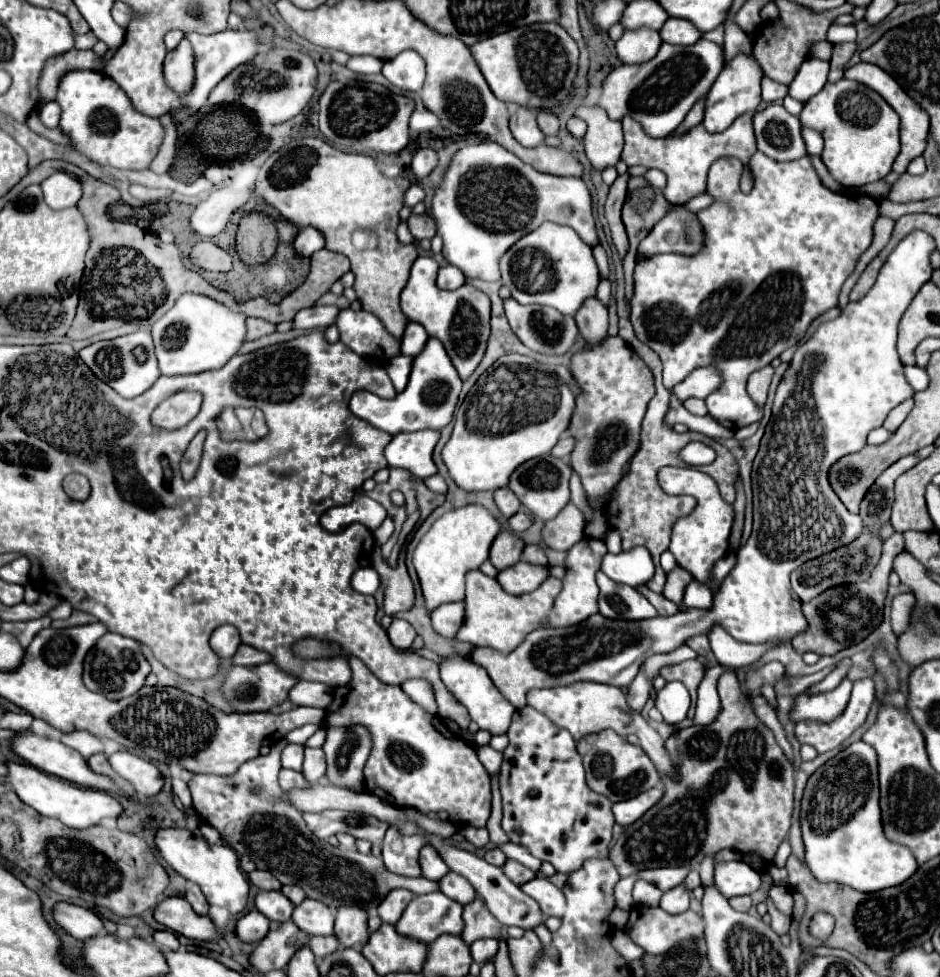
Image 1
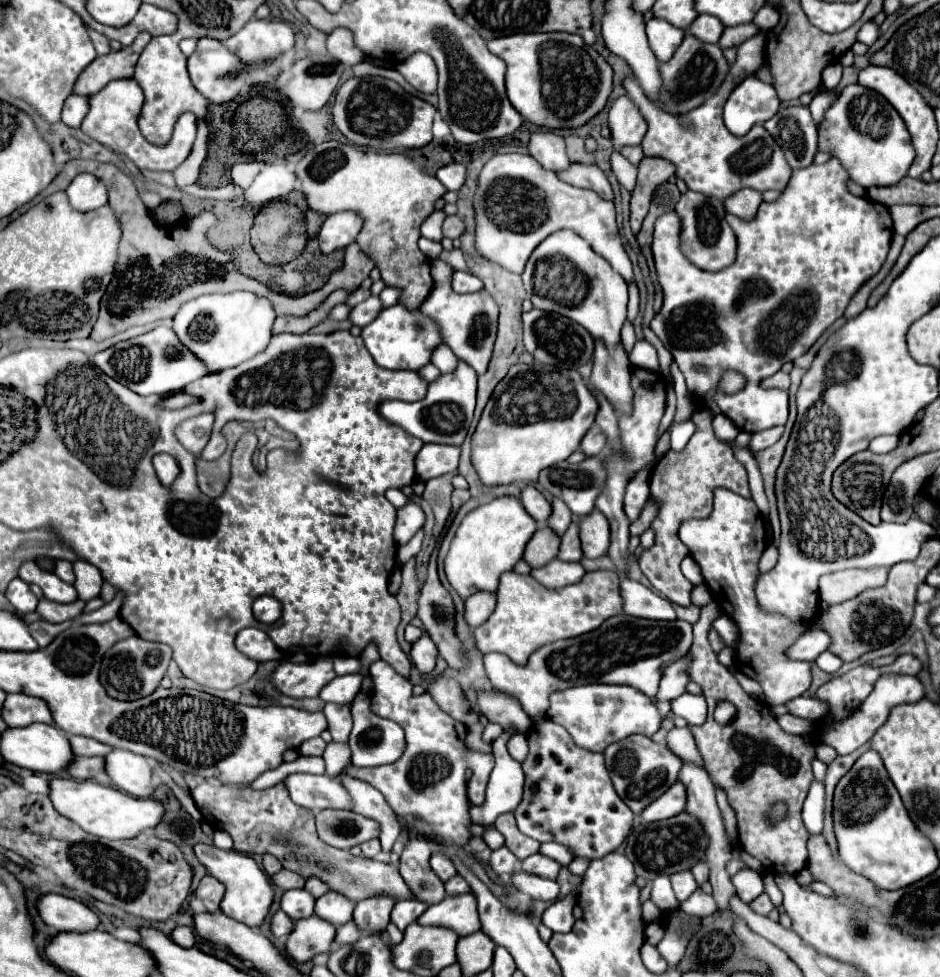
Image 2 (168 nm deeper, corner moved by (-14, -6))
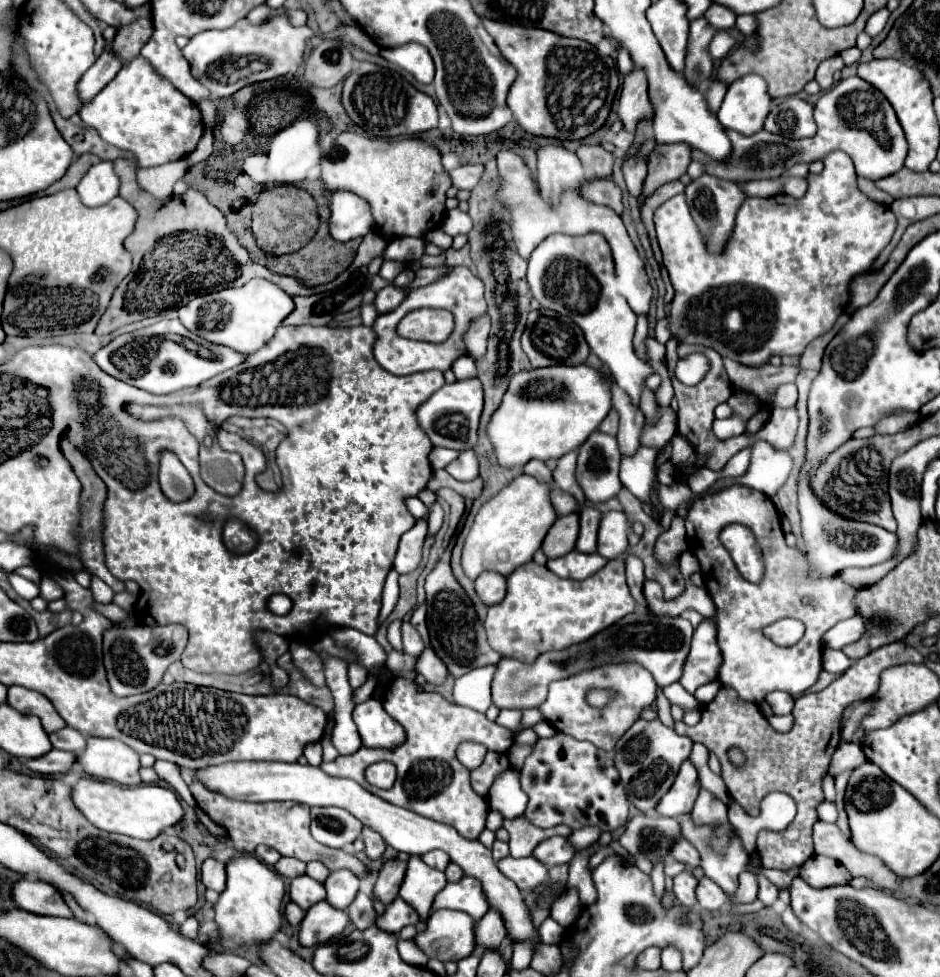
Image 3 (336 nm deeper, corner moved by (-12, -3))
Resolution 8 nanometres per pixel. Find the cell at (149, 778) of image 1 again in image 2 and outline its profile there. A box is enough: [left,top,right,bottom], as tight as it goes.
[104,749,154,797]

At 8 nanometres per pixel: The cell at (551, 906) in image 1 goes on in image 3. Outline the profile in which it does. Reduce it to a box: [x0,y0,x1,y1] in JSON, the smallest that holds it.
[498,858,548,890]

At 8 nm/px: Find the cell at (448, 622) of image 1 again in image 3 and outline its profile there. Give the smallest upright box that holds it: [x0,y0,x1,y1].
[474,572,506,606]

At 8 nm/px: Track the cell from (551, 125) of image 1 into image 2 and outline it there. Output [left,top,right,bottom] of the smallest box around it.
[566,135,594,165]

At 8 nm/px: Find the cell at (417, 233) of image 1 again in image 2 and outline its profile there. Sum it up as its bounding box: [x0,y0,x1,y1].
[442,215,464,239]

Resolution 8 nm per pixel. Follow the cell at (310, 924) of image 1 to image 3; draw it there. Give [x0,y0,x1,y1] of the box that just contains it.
[324,870,358,910]

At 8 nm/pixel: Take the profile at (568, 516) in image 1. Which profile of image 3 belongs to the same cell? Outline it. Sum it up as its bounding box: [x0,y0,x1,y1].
[598,512,628,558]

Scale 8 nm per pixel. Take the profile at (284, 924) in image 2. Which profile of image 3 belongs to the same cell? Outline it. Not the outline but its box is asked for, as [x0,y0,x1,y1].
[284,902,304,926]

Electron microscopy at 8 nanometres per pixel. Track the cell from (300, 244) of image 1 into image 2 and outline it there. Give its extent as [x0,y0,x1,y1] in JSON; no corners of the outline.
[318,211,364,253]

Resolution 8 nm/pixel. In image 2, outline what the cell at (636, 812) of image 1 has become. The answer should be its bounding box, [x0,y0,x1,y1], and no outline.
[642,781,686,823]

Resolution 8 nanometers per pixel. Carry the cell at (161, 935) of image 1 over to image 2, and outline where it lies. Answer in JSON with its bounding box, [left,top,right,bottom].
[172,927,196,947]

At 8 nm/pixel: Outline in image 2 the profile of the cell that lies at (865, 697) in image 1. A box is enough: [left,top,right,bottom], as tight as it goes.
[822,675,924,755]

